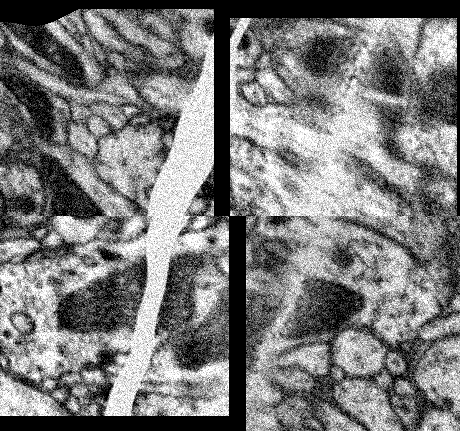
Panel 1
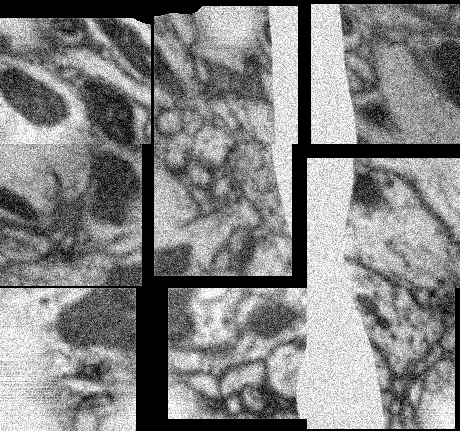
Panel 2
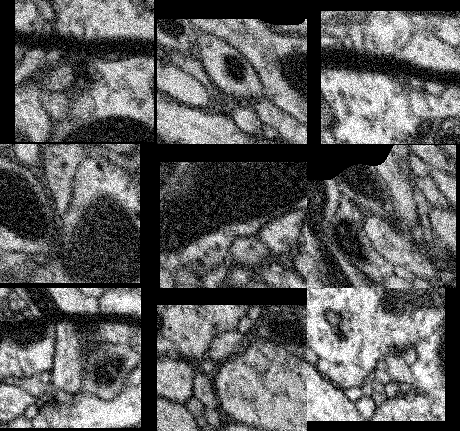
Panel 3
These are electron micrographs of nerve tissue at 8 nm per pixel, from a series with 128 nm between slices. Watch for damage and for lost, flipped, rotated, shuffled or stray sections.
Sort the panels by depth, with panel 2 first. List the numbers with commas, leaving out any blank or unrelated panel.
2, 1, 3

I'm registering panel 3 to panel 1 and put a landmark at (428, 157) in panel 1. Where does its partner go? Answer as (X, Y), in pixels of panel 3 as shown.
(423, 45)

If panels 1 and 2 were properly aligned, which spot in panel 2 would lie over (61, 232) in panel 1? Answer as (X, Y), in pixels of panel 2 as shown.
(73, 235)

